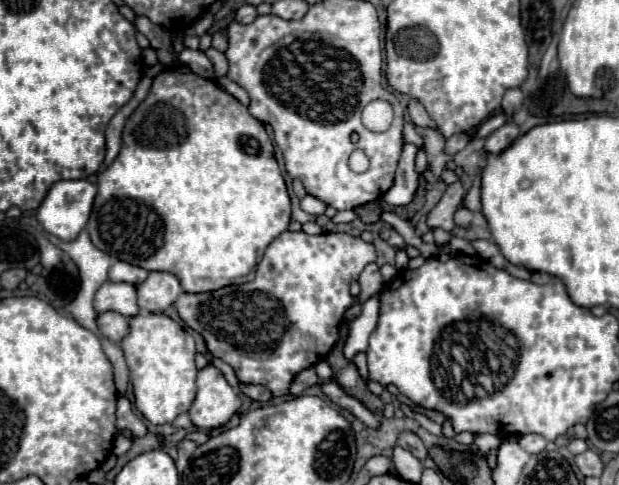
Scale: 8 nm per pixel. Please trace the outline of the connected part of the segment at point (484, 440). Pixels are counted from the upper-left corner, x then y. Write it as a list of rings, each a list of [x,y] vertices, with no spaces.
[[[473,434],[475,438],[475,446],[479,452],[483,452],[485,456],[489,454],[491,448],[497,448],[501,444],[501,438],[499,436],[493,436],[493,434]]]

